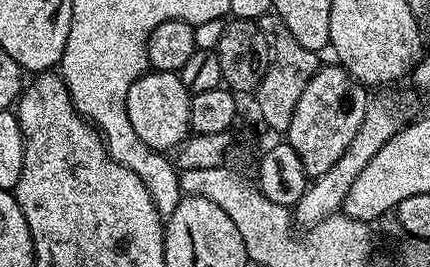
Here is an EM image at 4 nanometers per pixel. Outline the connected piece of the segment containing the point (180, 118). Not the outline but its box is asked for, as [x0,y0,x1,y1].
[127,70,192,151]

